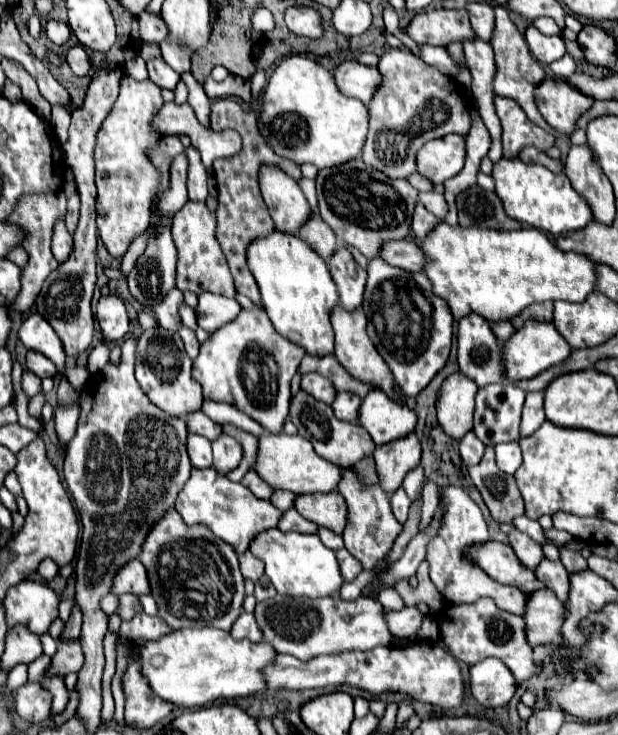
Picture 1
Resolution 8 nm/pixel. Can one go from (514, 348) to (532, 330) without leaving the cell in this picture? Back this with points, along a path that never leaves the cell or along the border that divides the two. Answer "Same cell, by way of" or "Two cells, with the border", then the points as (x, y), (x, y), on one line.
Same cell, by way of (525, 342)

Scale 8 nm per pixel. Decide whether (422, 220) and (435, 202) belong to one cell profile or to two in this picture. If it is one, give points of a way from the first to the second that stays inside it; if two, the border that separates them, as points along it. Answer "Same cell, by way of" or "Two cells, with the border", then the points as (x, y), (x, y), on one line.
Two cells, with the border (418, 202), (423, 203), (423, 205), (433, 215), (436, 215), (440, 220)

